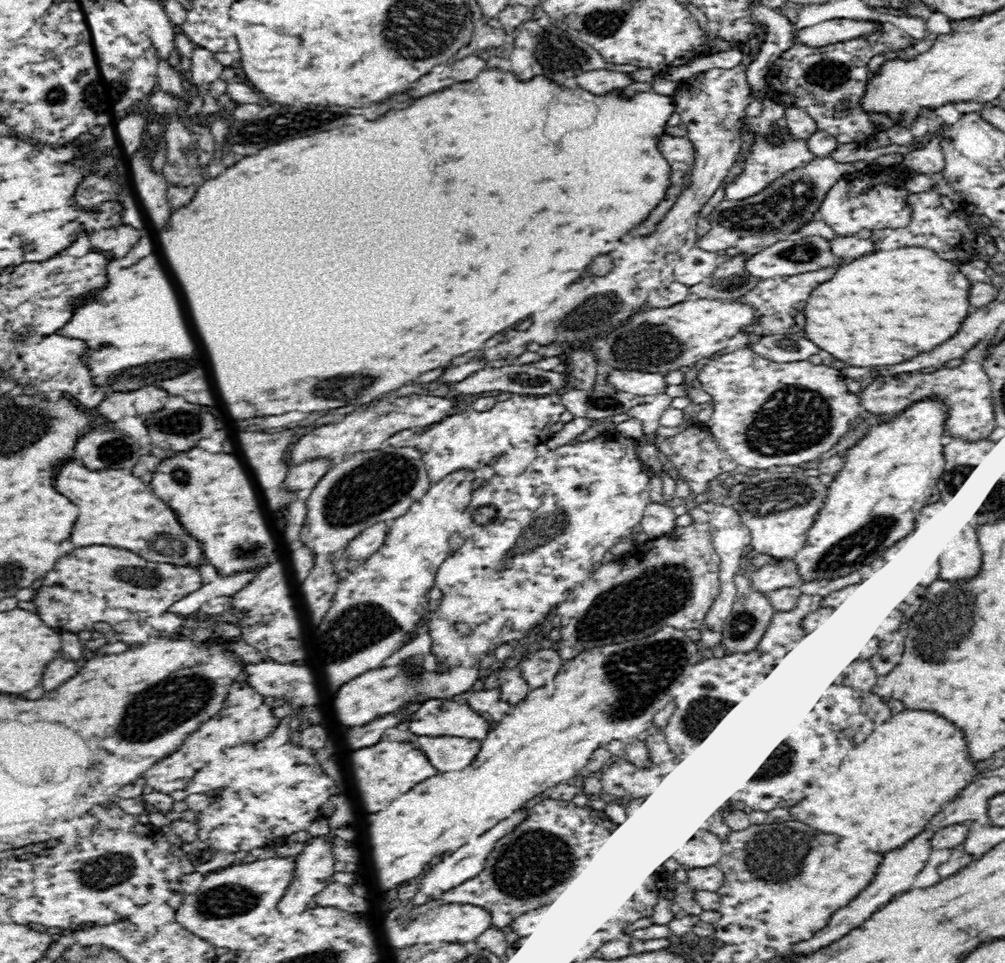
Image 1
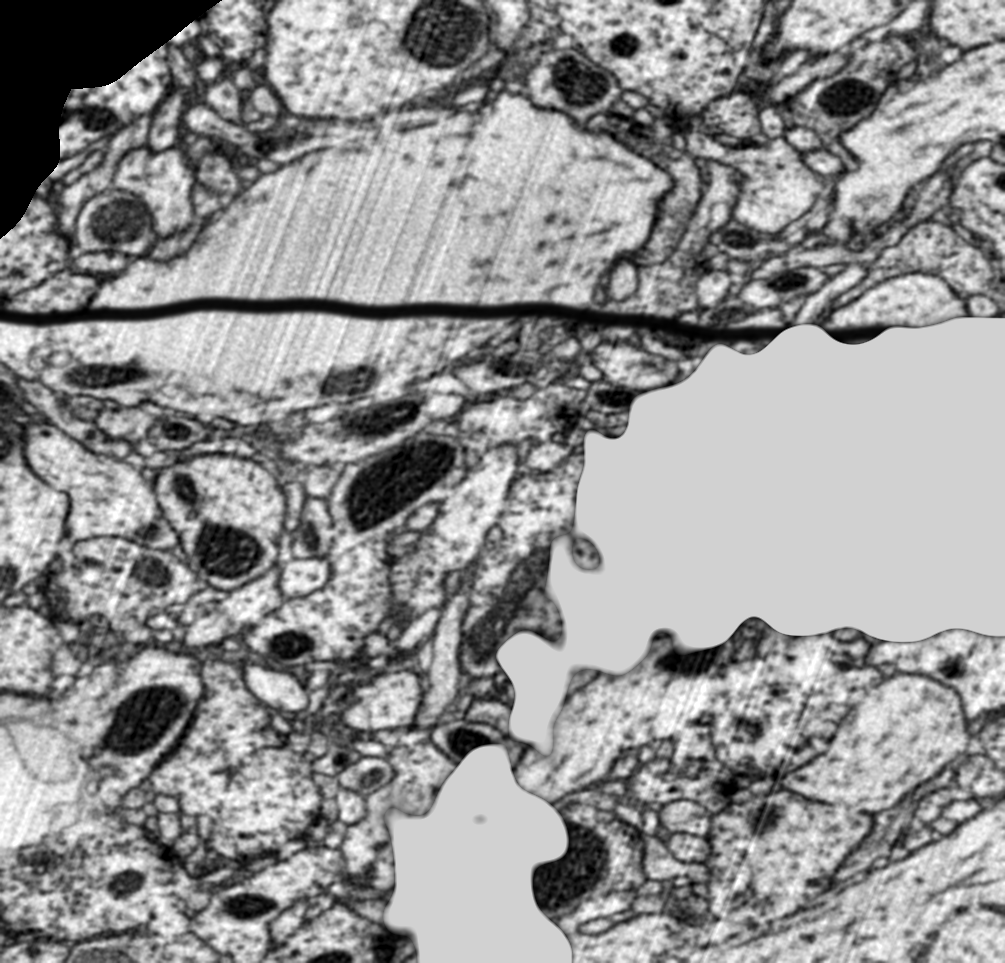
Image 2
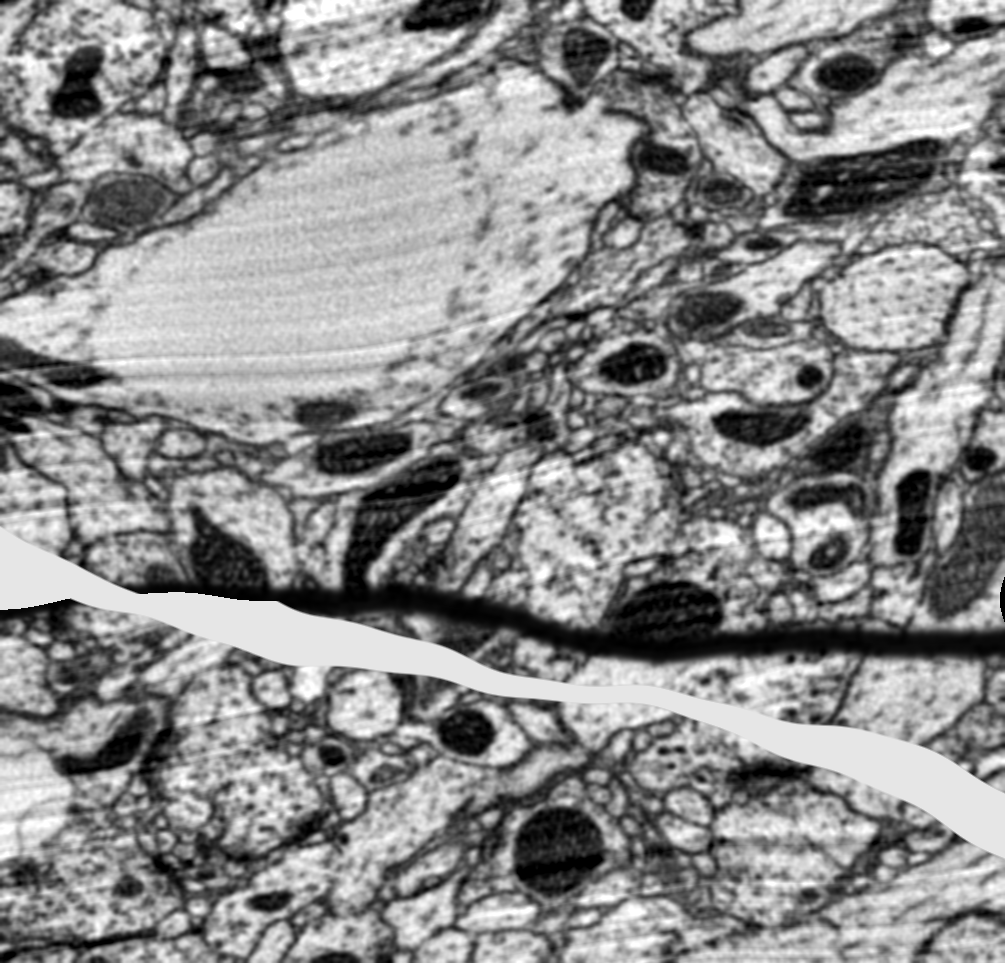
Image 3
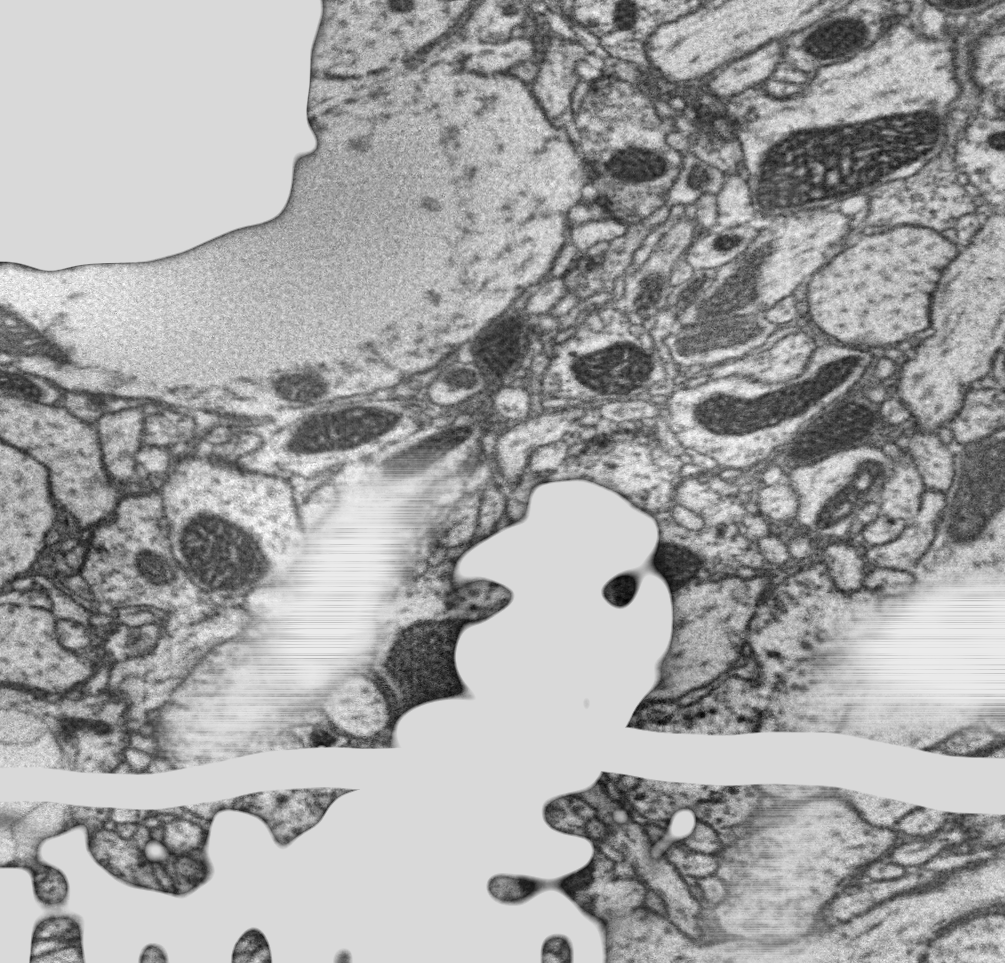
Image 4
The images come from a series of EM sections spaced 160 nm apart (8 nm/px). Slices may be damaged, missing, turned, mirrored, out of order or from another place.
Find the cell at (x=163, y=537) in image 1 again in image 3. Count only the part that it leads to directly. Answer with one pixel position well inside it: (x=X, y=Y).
(x=102, y=501)

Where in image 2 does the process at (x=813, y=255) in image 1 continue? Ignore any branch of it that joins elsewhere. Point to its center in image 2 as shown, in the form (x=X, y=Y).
(x=763, y=294)

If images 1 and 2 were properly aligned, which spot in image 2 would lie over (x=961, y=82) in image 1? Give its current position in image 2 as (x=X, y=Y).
(x=984, y=112)

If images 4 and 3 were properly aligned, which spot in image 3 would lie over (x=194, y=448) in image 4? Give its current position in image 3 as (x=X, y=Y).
(x=200, y=471)

